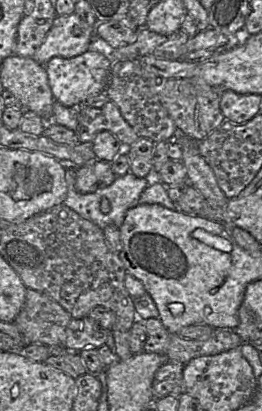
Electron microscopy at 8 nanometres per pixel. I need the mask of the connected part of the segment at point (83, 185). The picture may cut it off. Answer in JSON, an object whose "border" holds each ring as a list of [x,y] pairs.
{"border":[[[96,159],[75,170],[75,187],[80,193],[92,193],[109,186],[116,178],[110,162]]]}

